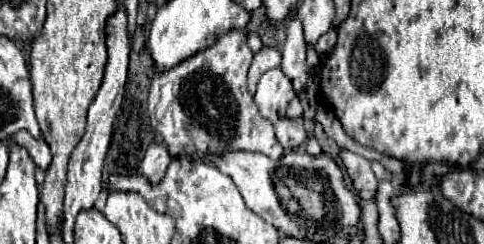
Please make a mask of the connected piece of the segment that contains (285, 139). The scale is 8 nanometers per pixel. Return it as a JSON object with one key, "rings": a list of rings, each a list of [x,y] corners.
{"rings":[[[284,116],[274,124],[274,130],[276,130],[278,142],[284,146],[286,152],[296,150],[306,140],[306,130],[304,130],[302,118],[286,118]]]}

